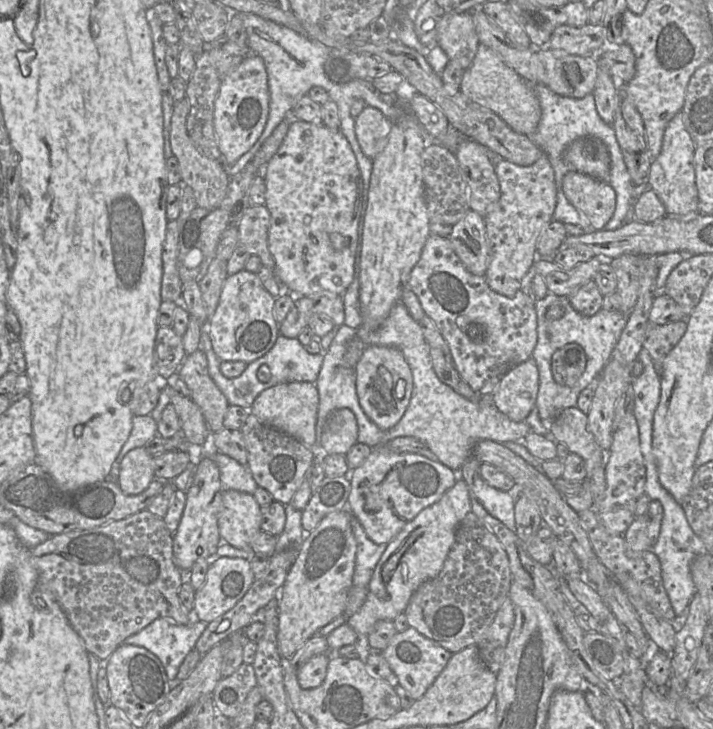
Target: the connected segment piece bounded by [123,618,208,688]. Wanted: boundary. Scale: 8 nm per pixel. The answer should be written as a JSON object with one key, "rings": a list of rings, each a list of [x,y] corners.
{"rings":[[[158,618],[144,629],[127,637],[123,644],[140,646],[154,654],[162,663],[171,688],[171,684],[177,680],[176,675],[180,665],[186,655],[195,648],[196,642],[204,632],[207,624],[205,622],[191,620],[189,624],[181,625],[170,618]]]}

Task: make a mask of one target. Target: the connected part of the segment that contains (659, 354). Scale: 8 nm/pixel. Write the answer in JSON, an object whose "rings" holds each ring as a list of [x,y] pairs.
{"rings":[[[686,320],[665,325],[647,322],[643,348],[649,352],[653,365],[659,375],[662,372],[667,355],[685,334],[686,328]]]}

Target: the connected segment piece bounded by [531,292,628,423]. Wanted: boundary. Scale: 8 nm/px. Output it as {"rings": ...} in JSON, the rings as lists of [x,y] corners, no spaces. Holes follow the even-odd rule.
{"rings":[[[550,292],[543,298],[536,300],[535,308],[537,315],[537,343],[531,356],[539,371],[539,389],[535,406],[542,421],[548,423],[561,410],[575,407],[580,392],[593,385],[597,380],[604,366],[611,358],[612,351],[626,326],[628,315],[623,314],[620,310],[606,311],[601,309],[592,316],[585,316],[571,306],[568,296],[558,296]],[[553,304],[561,305],[564,309],[564,315],[559,320],[550,321],[546,319],[545,314],[547,308]]]}

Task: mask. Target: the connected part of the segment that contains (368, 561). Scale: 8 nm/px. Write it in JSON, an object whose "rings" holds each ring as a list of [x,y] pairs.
{"rings":[[[355,517],[351,518],[351,527],[356,541],[353,585],[367,587],[386,545],[378,545],[370,540]]]}

